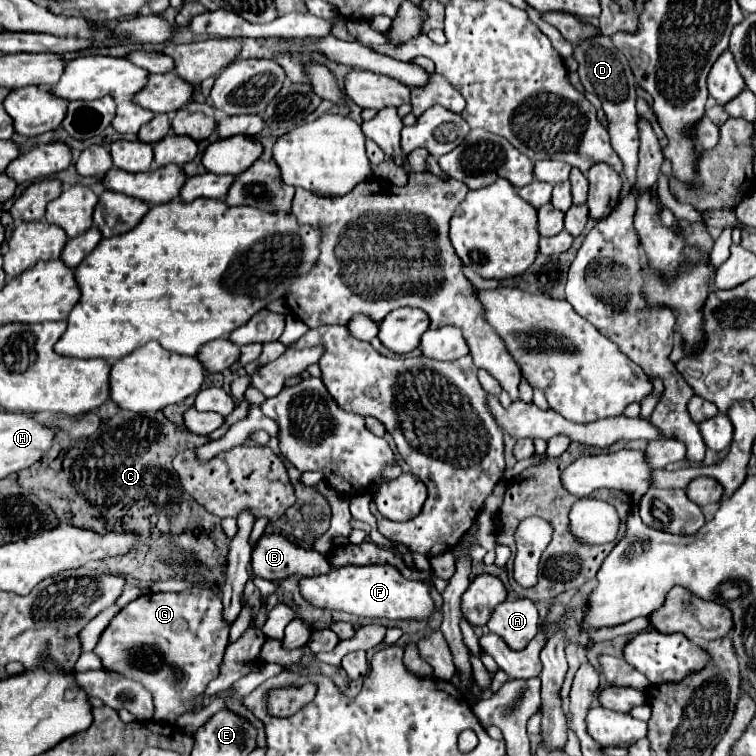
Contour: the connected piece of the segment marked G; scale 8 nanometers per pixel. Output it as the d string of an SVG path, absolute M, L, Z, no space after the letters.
M186 589L182 593L146 593L126 605L114 621L110 621L102 641L98 641L94 653L102 659L108 671L120 673L140 681L154 697L154 721L176 723L180 715L192 713L196 699L204 695L208 683L220 675L220 665L230 639L230 623L222 617L222 595L214 589Z

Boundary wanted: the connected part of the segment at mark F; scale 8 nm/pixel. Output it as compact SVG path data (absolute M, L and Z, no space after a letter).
M346 565L330 571L328 575L318 575L318 577L304 577L300 581L300 591L304 597L316 605L316 607L326 607L326 609L338 609L346 611L356 617L370 617L370 619L428 619L434 611L434 599L432 599L432 589L434 581L430 579L428 585L420 581L410 581L402 577L394 565Z

